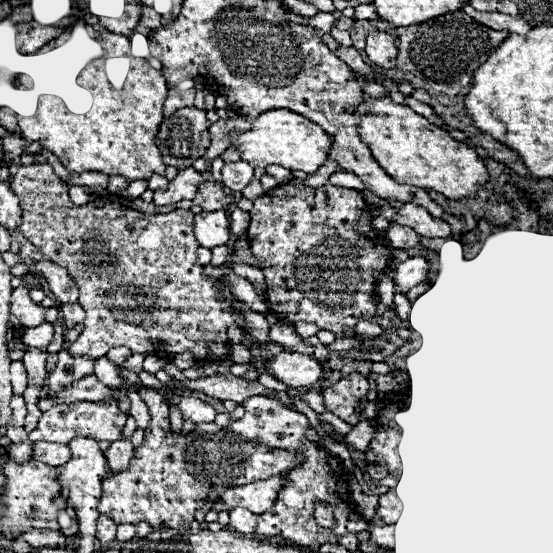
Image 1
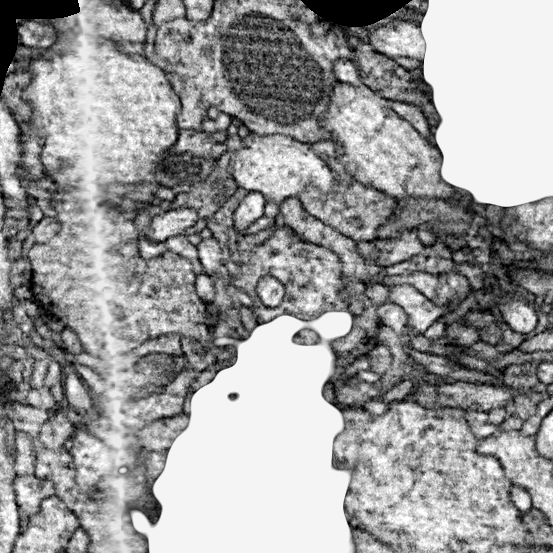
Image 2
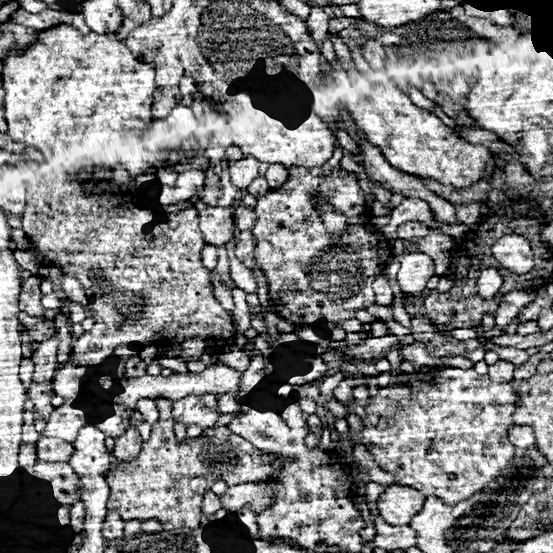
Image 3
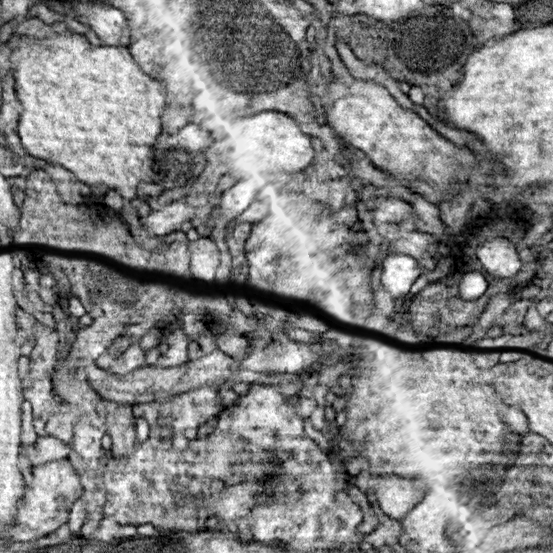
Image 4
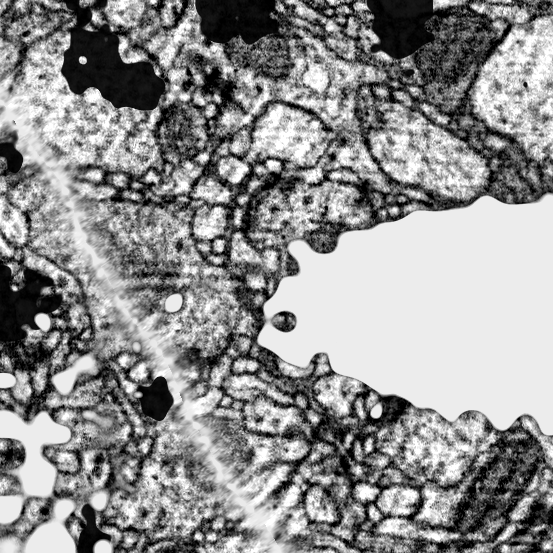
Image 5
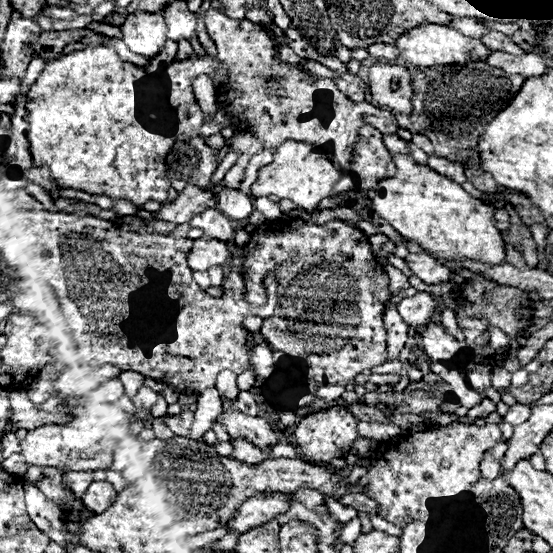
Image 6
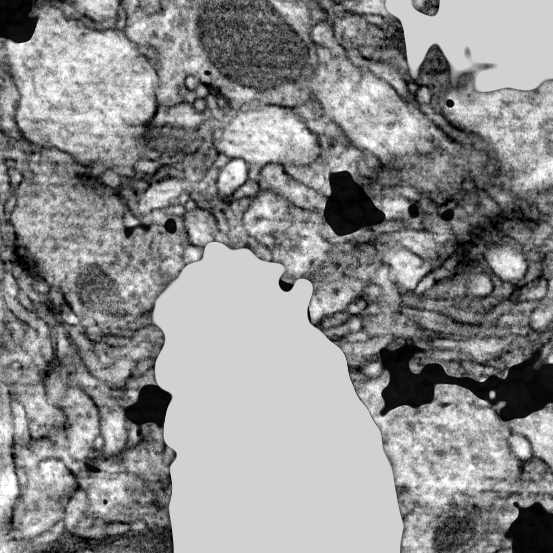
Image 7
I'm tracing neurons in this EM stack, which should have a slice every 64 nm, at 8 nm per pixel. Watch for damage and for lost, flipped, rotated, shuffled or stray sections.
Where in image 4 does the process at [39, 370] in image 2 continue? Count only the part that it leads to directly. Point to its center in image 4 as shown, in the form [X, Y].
[38, 386]

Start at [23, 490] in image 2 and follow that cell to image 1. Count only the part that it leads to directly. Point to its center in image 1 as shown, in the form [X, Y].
[53, 454]

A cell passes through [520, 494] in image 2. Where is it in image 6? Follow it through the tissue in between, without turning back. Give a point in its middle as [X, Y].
[490, 466]

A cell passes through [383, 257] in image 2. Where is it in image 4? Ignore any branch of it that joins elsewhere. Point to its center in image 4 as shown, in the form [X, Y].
[395, 211]

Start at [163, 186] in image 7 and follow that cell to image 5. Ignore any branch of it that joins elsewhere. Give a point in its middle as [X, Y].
[180, 182]

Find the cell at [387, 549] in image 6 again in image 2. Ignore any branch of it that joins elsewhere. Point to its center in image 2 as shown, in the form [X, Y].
[361, 548]

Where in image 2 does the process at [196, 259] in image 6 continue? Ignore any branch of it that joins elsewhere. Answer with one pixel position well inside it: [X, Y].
[211, 254]

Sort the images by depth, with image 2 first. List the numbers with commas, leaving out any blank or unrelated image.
2, 7, 4, 3, 1, 5, 6

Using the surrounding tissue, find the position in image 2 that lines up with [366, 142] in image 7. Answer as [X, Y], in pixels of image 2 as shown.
[385, 183]

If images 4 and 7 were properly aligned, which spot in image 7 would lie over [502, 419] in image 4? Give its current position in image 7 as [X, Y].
[504, 444]

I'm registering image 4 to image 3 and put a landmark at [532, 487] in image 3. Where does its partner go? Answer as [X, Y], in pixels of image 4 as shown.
[521, 462]

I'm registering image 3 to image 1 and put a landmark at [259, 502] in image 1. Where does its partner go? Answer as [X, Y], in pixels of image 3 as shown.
[268, 500]

